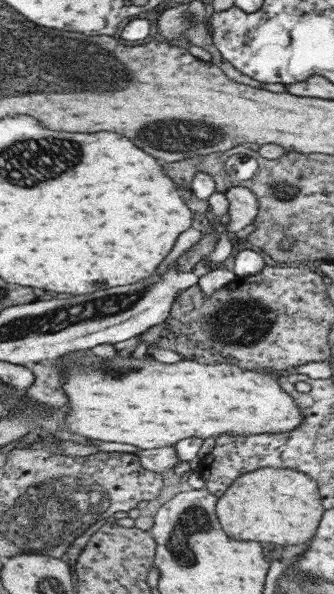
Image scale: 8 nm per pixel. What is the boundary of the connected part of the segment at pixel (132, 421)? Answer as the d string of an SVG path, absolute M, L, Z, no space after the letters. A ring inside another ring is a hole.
M89 349L66 353L51 362L57 364L64 375L63 391L69 399L69 413L63 419L67 430L89 439L127 443L139 449L156 449L169 447L185 437L209 439L223 433L283 433L296 429L302 422L300 407L279 387L273 371L262 374L227 363L201 364L193 360L167 364L146 356L137 361L131 356L121 358L115 355L105 363Z

